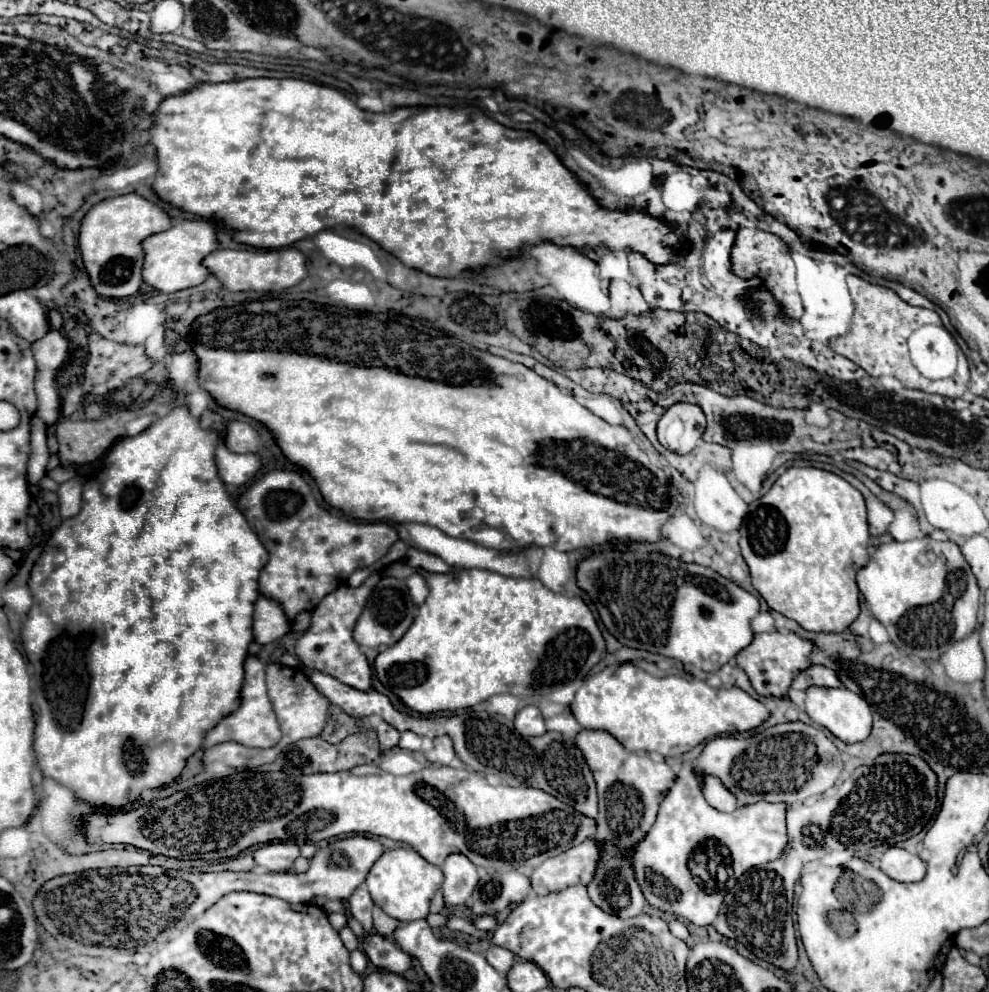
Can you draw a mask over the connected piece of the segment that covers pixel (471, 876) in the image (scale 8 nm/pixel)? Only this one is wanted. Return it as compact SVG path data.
M453 853L453 855L449 855L449 857L445 859L441 871L445 873L445 881L443 881L443 885L441 885L445 903L447 903L447 905L463 905L463 903L469 899L469 895L473 893L475 885L477 885L477 867L475 867L465 855Z

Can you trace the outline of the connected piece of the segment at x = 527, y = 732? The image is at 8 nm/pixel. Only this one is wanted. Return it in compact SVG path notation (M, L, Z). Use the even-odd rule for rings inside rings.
M533 705L521 709L515 717L515 729L523 735L523 737L537 737L543 735L545 729L545 719L541 715L541 711Z

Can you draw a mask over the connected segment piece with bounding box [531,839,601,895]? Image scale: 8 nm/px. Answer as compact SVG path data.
M587 839L581 845L567 849L567 853L543 861L531 875L533 891L537 895L547 895L577 883L587 885L595 875L599 853L601 847L593 839Z

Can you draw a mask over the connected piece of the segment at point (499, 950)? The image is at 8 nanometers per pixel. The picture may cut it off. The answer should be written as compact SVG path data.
M491 947L485 951L485 959L489 961L491 967L495 967L499 973L507 973L511 969L511 965L515 963L515 955L503 947Z

